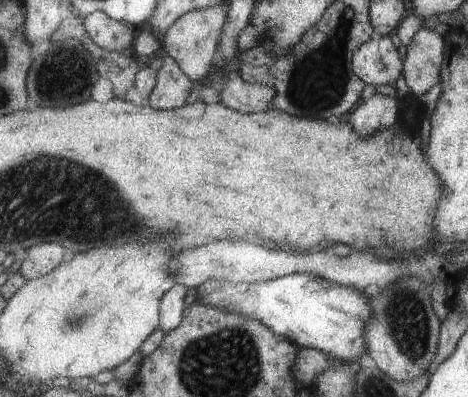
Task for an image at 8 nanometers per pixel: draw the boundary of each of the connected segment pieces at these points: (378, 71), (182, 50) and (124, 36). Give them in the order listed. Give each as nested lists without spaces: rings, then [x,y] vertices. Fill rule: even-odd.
[[[389,35],[373,37],[354,54],[354,71],[366,84],[400,86],[403,56]]]
[[[217,4],[211,8],[199,8],[185,14],[167,30],[167,34],[161,42],[164,49],[172,58],[177,60],[181,69],[195,84],[205,83],[207,78],[217,69],[213,65],[215,54],[219,52],[221,44],[221,34],[228,20],[229,5]]]
[[[97,11],[89,14],[82,17],[82,21],[87,36],[107,52],[127,50],[133,44],[133,40],[135,41],[135,34],[130,24],[114,20],[105,12]]]

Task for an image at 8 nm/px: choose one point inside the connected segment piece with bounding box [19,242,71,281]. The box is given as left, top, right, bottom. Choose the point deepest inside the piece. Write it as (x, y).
(41, 260)

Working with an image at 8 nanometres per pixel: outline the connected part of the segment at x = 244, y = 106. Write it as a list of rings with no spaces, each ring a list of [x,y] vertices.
[[[224,70],[229,74],[225,78],[219,95],[220,103],[239,112],[264,112],[272,109],[275,90],[263,82],[248,82],[240,71]]]

